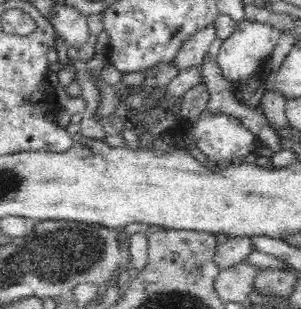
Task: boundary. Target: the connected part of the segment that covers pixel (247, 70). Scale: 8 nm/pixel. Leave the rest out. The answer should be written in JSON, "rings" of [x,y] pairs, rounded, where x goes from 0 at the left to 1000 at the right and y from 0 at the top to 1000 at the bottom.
{"rings":[[[801,65],[728,152],[721,201],[754,259],[784,272],[867,223],[914,159],[934,100],[890,74]]]}

